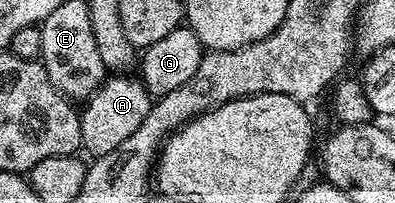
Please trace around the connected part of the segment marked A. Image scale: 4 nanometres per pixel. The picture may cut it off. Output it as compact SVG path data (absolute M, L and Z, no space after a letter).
M116 73L105 78L100 88L83 104L79 112L80 117L80 142L83 150L89 151L89 156L95 157L102 153L111 153L146 121L146 113L150 113L154 102L153 96L148 94L143 82L139 78L133 79L124 73Z

